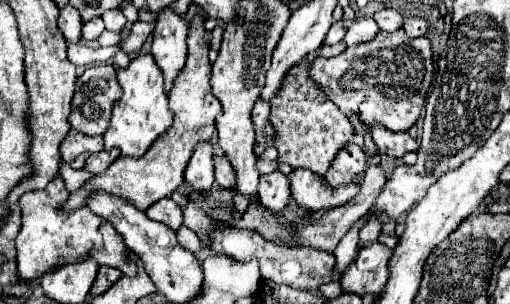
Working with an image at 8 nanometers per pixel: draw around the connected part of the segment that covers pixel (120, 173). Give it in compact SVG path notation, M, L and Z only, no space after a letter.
M196 17L188 33L186 65L176 77L176 83L168 97L170 111L174 113L172 127L154 141L154 145L146 151L142 159L118 157L104 175L96 175L96 183L100 183L104 191L112 191L112 195L120 195L140 211L146 211L152 203L170 197L184 183L184 167L192 157L196 145L208 141L216 131L216 117L222 113L222 107L210 89L212 67L208 61L208 43L202 39L204 33L206 31L202 27L202 17Z

